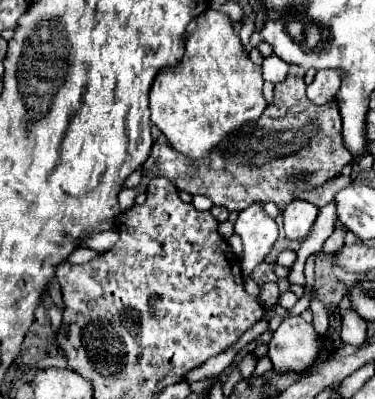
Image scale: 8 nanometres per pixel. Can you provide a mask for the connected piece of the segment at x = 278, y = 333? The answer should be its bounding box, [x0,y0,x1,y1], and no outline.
[267,316,321,372]

